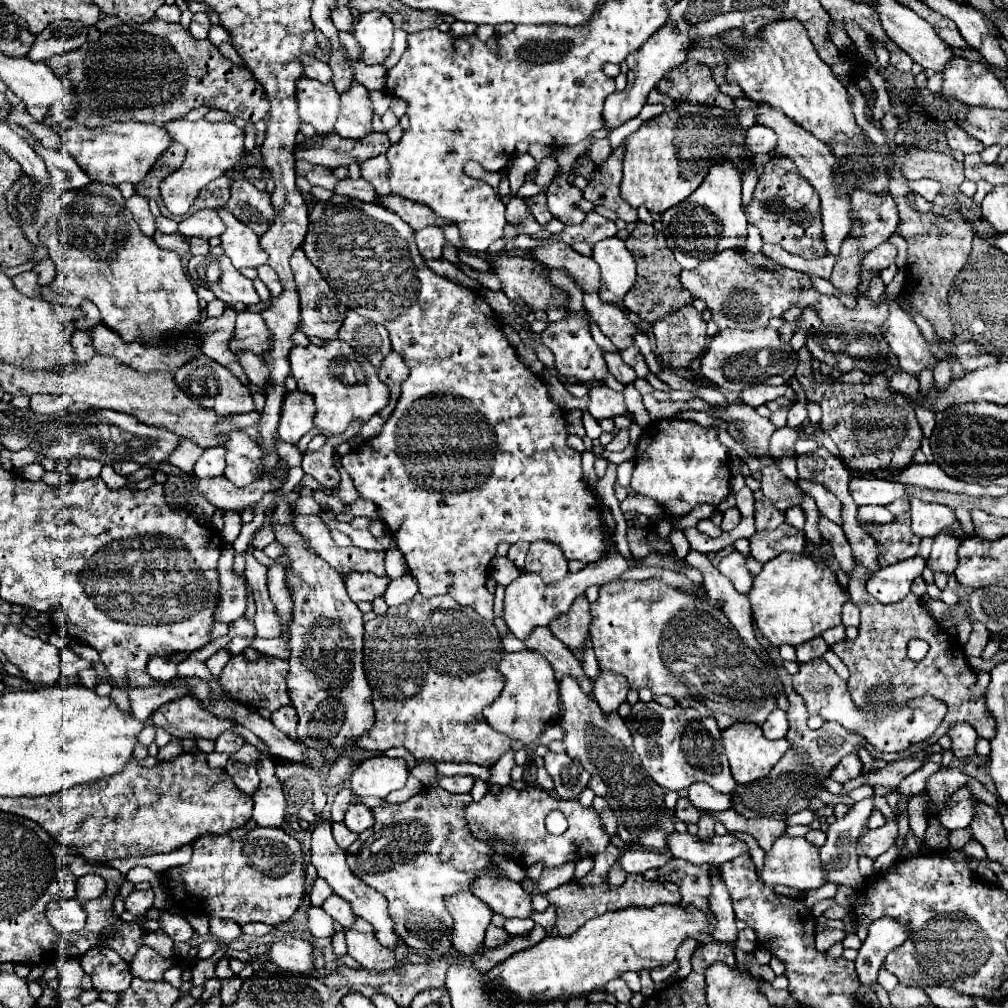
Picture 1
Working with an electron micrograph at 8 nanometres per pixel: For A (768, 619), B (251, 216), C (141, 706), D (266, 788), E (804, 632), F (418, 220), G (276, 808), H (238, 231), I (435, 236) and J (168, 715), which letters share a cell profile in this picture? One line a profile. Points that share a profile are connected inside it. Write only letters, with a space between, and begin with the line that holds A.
A E
B
C
D G
F
H
I
J

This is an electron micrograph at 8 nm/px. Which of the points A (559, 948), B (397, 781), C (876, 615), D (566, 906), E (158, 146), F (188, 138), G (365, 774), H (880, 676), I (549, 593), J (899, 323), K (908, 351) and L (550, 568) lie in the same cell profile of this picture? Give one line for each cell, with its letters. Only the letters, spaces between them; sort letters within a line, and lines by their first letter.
A
B G
C H
D
E
F
I
J K
L

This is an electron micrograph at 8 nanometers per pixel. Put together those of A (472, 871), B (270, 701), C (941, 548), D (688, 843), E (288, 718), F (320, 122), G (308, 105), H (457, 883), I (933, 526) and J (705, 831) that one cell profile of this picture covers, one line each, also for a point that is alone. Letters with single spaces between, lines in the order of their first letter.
A H
B
C
D
E
F G
I
J

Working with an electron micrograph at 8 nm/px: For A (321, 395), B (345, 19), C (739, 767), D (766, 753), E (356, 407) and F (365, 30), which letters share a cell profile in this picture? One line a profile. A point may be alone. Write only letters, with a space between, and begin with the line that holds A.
A E
B
C D
F

